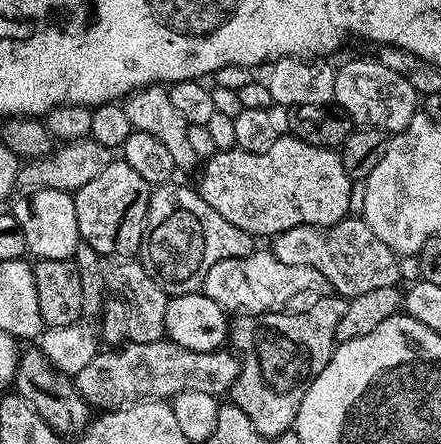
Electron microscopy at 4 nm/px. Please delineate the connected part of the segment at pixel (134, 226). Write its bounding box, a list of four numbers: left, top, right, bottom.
[74,161,152,257]

